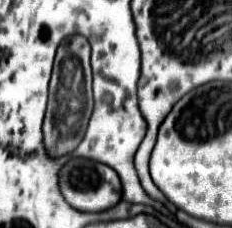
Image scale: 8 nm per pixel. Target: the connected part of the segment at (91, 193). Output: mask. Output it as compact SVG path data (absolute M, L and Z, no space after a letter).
M71 159L69 163L65 163L59 171L59 189L61 189L61 195L65 197L65 201L79 209L79 211L105 211L105 209L111 209L113 205L117 205L121 201L121 179L119 175L103 165L103 163L97 163L97 161L91 161L91 159Z

